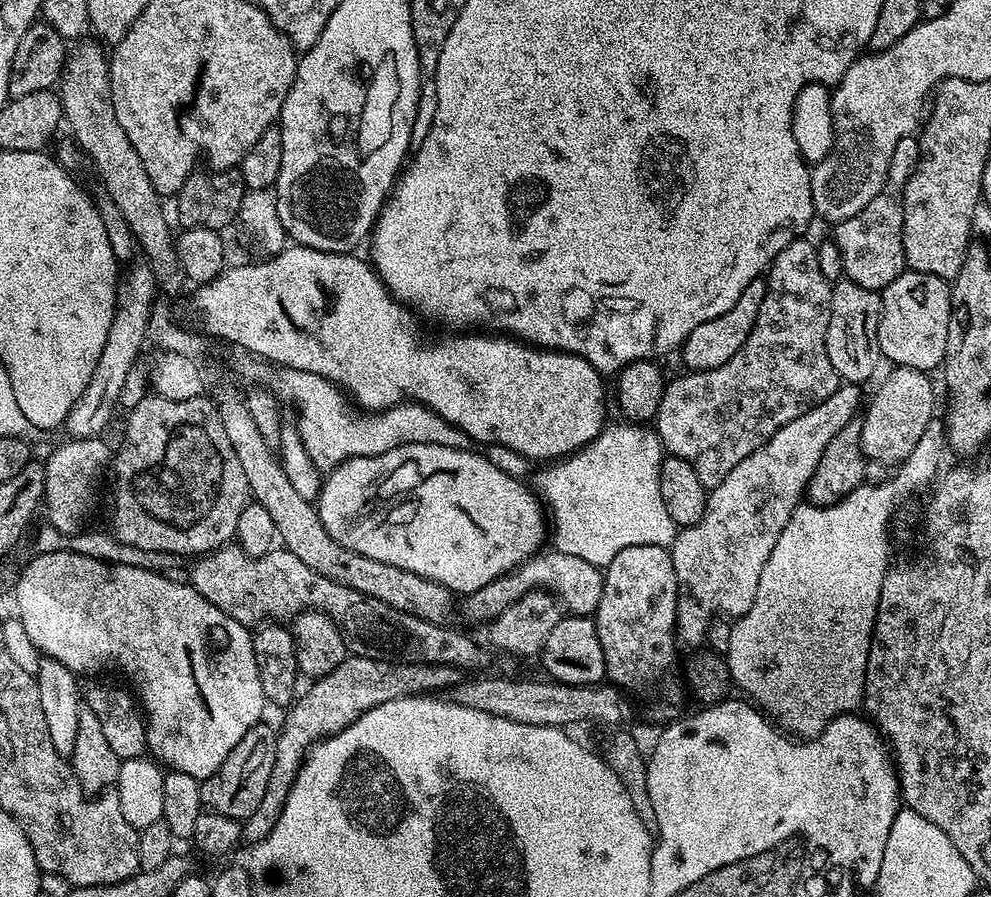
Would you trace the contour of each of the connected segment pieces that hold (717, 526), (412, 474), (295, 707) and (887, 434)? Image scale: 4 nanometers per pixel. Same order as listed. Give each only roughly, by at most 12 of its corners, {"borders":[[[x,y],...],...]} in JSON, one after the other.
{"borders":[[[841,383],[708,492],[670,546],[676,639],[754,606],[830,438]],[[407,444],[342,462],[334,542],[454,594],[546,544],[487,455]],[[349,654],[283,713],[243,839],[274,830],[308,751],[364,712],[444,694],[461,669]],[[899,366],[863,409],[867,459],[900,466],[934,419],[929,373]]]}

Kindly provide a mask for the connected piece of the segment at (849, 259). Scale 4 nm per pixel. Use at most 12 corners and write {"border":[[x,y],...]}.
{"border":[[915,135],[894,146],[886,182],[834,239],[847,279],[883,293],[906,271],[906,182]]}

